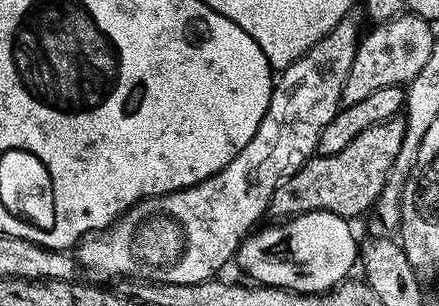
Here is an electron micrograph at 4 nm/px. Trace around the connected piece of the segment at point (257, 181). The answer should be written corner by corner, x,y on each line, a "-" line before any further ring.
348,16
342,18
330,32
321,40
317,40
317,44
313,44
313,48
309,48
309,52
305,52
305,56
301,56
301,60
297,60
293,64
289,64
274,79
271,88
271,99
269,100
269,108
265,112
265,116
261,120
261,124
257,128
257,132
253,136
253,140
249,140
249,144
245,144
245,148
241,148
241,152
237,152
237,156
233,160
229,160
229,164
225,164
225,168
221,168
213,176
209,176
203,182
198,182
195,186
190,186
184,190
177,192
169,192
168,194
158,194
156,198
143,198
135,206
130,206
124,214
112,224
106,226
104,230
97,234
92,234
83,239
77,247
77,257
79,265
84,271
92,270
95,274
104,274
107,278
115,278
114,280
138,280
140,282
164,282
165,284
197,284
198,282
209,282
216,277
215,274
223,265
230,263
235,257
239,246
243,242
246,235
249,235
264,221
263,213
266,215
271,208
273,200
273,192
277,192
277,188
285,180
289,180
289,176
293,176
293,172
297,172
311,157
315,154
317,148
317,140
321,136
321,132
325,128
325,124
329,124
329,120
333,120
333,116
341,108
343,101
343,89
345,88
345,76
349,76
349,68
353,68
353,56
357,56
357,48
361,41
361,29
354,22
354,17

